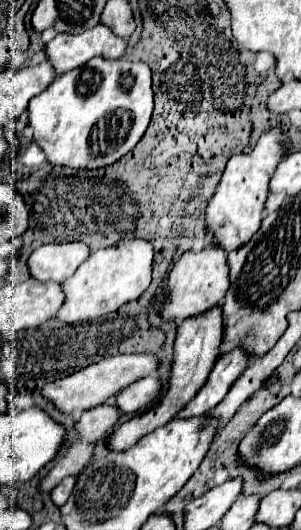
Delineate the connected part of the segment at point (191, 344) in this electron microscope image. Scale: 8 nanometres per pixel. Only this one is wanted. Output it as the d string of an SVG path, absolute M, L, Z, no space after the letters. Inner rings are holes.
M208 309L206 313L200 313L198 317L188 317L186 321L178 323L178 335L176 335L176 343L174 343L174 363L172 363L172 377L170 377L170 387L166 391L166 395L160 399L158 405L154 405L152 409L148 409L146 413L142 413L138 419L130 419L126 423L122 423L108 439L108 447L114 451L126 451L130 447L134 447L144 435L152 433L154 429L166 425L170 419L174 419L188 403L190 399L194 399L194 395L202 389L202 385L206 383L212 367L216 365L222 345L222 309Z

